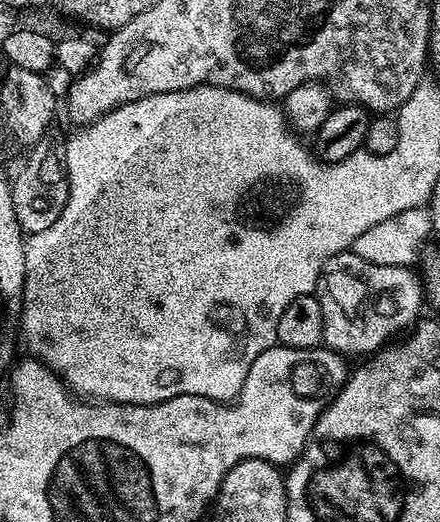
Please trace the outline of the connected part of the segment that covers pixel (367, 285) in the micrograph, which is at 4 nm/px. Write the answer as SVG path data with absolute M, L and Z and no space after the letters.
M353 250L337 252L328 258L318 275L316 289L324 314L325 347L341 352L346 358L362 358L385 348L395 337L405 333L423 315L422 304L424 308L424 289L412 273L410 268L396 270L392 266L364 262Z

